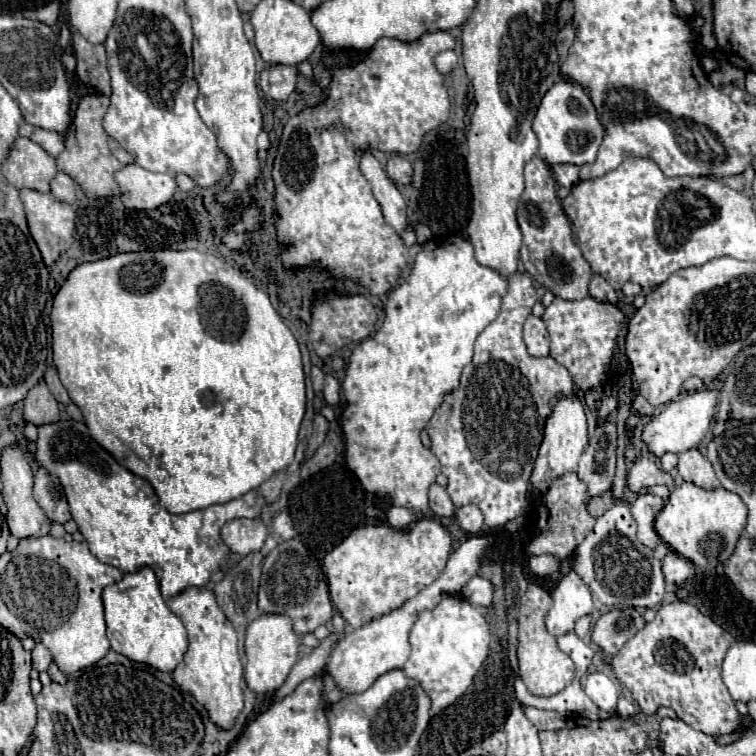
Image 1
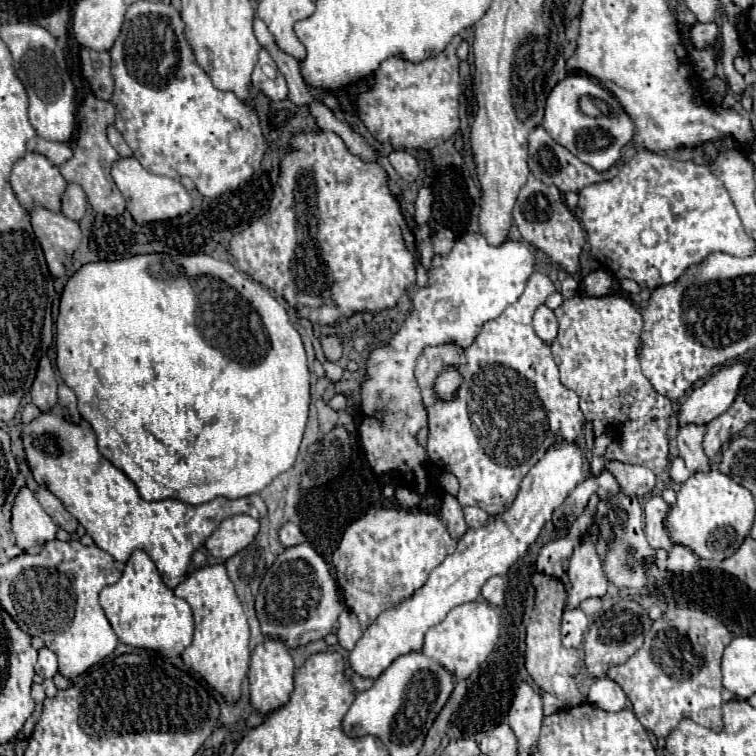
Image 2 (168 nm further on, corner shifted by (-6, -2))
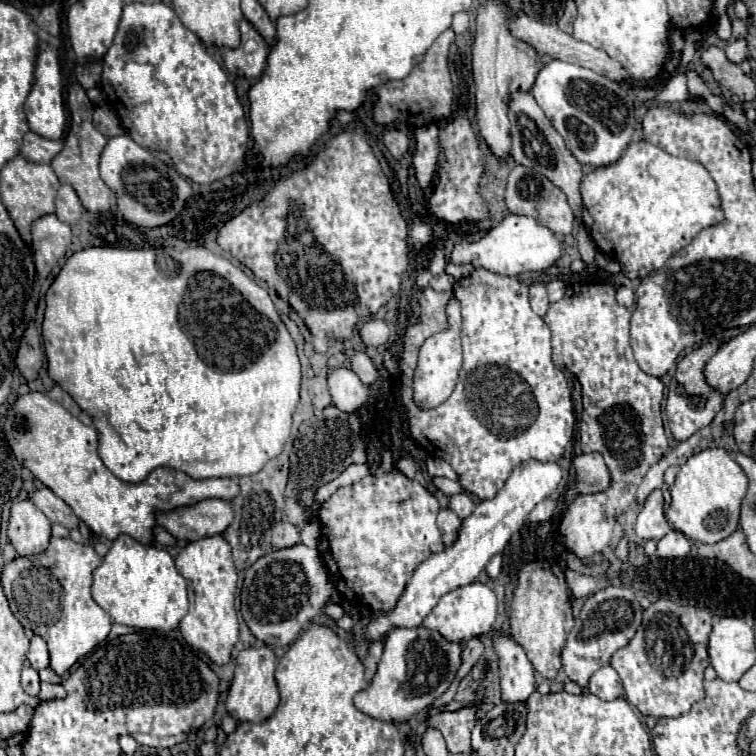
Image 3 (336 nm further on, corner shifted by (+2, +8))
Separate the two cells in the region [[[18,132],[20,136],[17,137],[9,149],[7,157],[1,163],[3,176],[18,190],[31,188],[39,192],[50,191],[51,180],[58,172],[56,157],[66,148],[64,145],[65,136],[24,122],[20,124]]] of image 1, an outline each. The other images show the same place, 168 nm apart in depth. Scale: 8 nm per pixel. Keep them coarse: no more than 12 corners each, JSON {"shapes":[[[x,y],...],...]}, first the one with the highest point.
{"shapes":[[[22,122],[20,136],[35,141],[53,158],[66,148],[65,136]],[[18,136],[1,163],[22,190],[50,191],[56,158]]]}

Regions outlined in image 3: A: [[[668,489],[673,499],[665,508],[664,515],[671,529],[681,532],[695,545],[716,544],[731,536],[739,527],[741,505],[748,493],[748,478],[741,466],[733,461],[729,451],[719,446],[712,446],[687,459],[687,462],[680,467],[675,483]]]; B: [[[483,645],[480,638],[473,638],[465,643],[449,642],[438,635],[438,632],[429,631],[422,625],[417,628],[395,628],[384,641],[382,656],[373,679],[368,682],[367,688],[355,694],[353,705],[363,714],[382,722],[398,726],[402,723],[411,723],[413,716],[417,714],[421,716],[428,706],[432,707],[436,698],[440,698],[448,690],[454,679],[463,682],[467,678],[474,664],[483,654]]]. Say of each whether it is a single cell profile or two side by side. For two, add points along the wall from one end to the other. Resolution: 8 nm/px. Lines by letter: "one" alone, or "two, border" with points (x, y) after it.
A: one
B: two, border (462, 643), (460, 666), (457, 669), (456, 678)

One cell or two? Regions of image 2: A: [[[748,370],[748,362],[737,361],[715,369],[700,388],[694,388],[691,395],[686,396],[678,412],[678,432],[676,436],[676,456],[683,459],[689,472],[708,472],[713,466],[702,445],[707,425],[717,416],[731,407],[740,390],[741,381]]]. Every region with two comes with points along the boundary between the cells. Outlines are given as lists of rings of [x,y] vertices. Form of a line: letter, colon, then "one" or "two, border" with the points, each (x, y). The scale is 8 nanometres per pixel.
A: two, border (707, 424), (694, 424), (691, 422), (679, 427)

